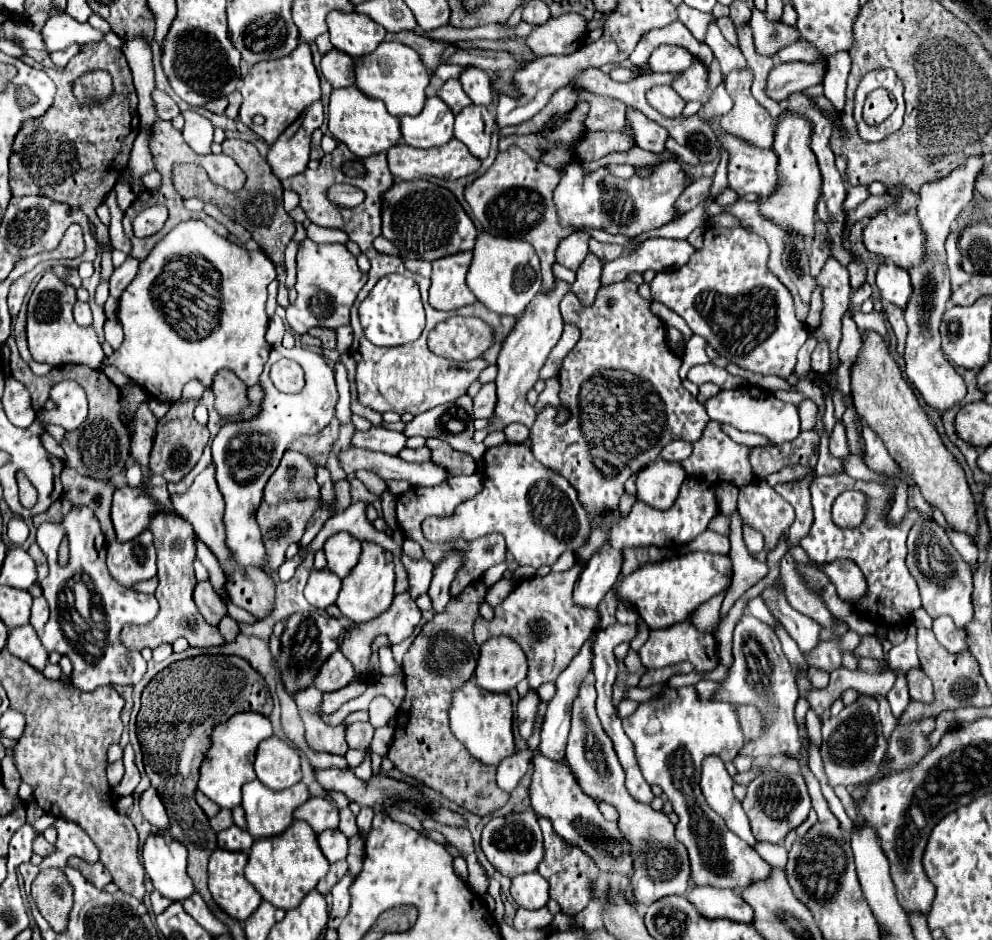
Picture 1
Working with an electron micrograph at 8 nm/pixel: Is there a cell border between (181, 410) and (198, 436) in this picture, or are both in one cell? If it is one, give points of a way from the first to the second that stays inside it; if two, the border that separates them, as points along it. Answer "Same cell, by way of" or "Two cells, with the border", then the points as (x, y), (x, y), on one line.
Same cell, by way of (185, 428)

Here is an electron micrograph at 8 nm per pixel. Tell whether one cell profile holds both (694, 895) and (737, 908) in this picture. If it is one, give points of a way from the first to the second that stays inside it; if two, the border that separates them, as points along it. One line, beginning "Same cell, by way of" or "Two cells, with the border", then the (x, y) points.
Same cell, by way of (716, 901)

